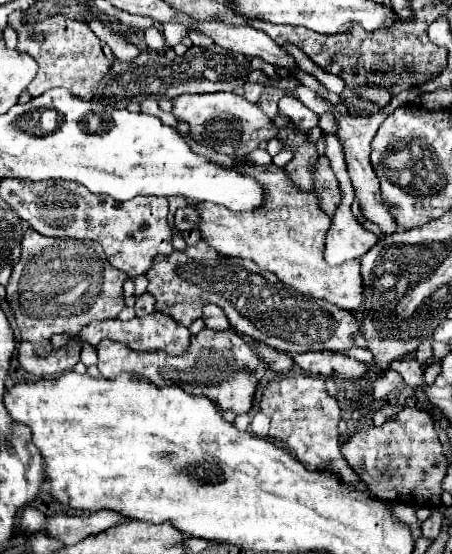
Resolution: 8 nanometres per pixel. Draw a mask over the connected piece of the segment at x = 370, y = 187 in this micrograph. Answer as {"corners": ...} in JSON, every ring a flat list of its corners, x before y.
{"corners":[[389,107,381,109,379,113,371,115,371,117,355,117,351,113,345,113,345,115,335,115,335,123,337,123,337,139,343,147,343,155,345,155,345,163,347,163,347,171,349,171,349,177,351,177,351,183,353,183,353,189,355,189,355,197,359,199,359,205,361,205,361,213,377,223,381,227,381,231,385,235,391,235,395,233,397,225,393,221,393,217,389,217,389,209,385,209,385,205,381,203,381,195,379,195,379,179,373,171,373,165,371,165,371,139,373,135,377,133,379,125,385,121,385,117,391,113]]}

